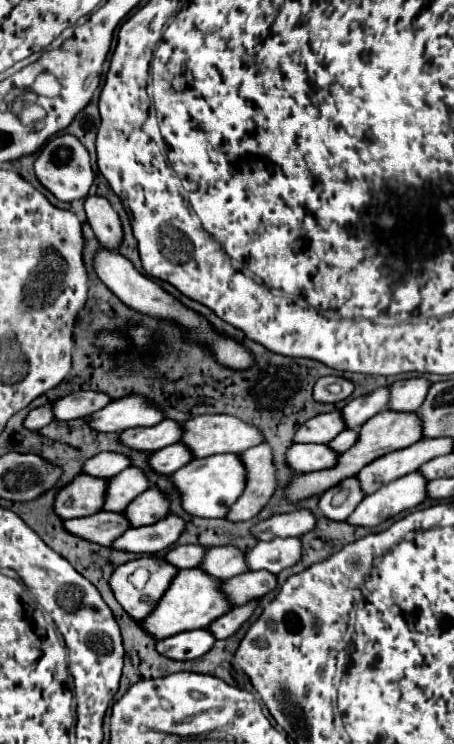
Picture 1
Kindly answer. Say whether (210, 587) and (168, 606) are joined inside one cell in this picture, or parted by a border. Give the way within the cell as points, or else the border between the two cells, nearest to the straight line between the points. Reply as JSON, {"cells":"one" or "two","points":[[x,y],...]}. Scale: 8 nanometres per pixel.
{"cells":"one","points":[[188,599]]}

